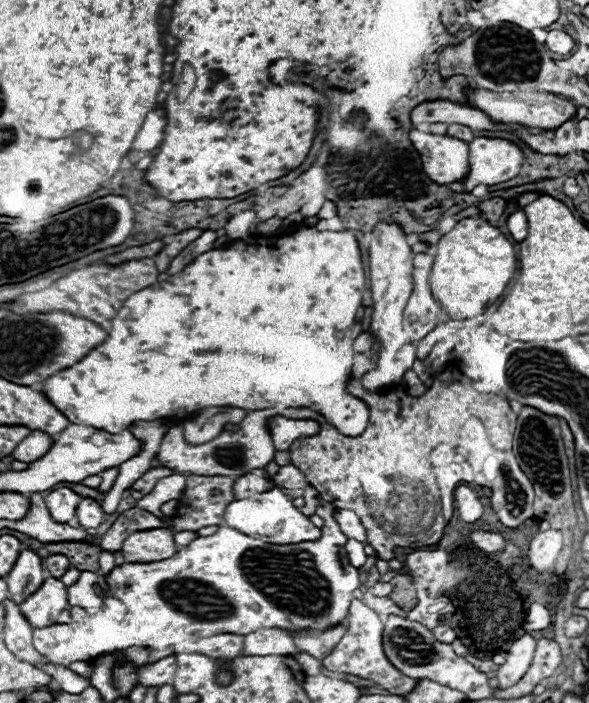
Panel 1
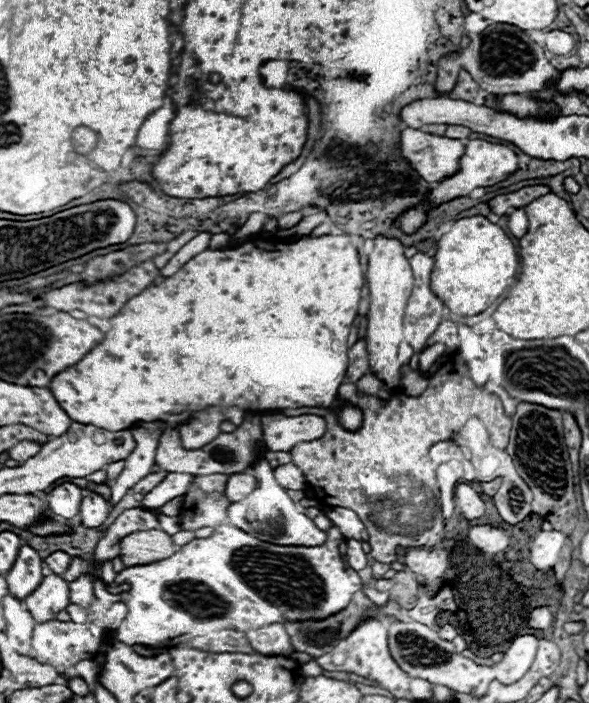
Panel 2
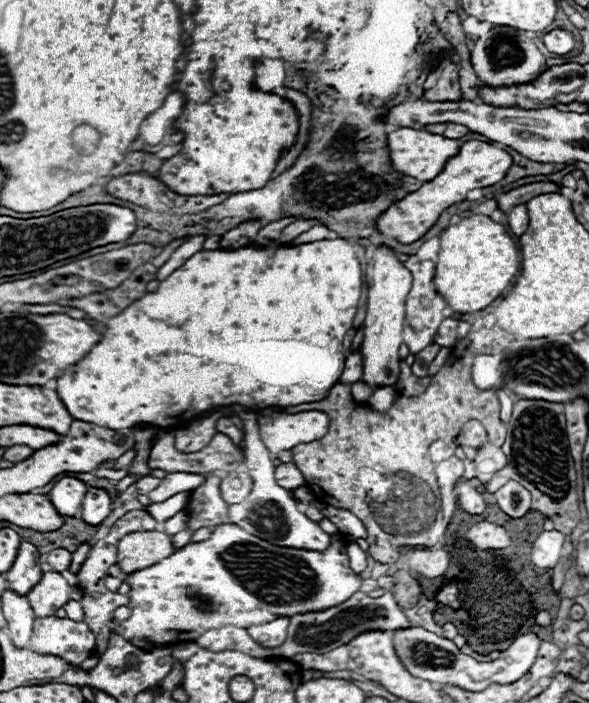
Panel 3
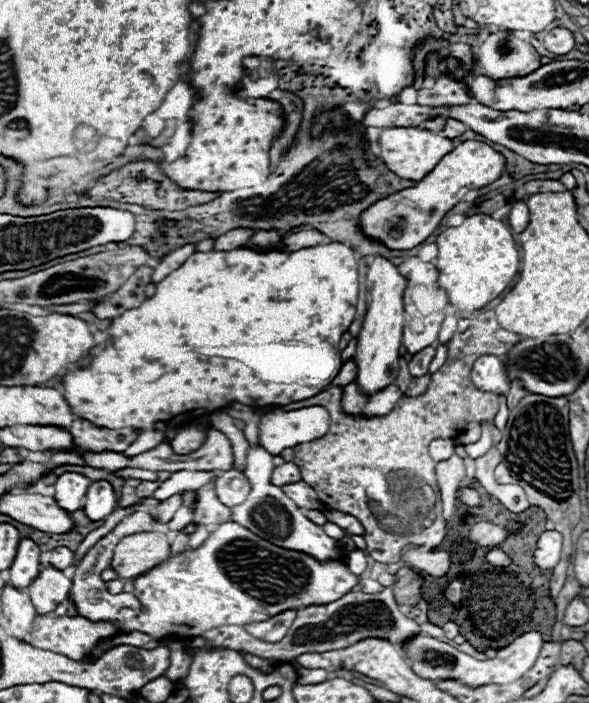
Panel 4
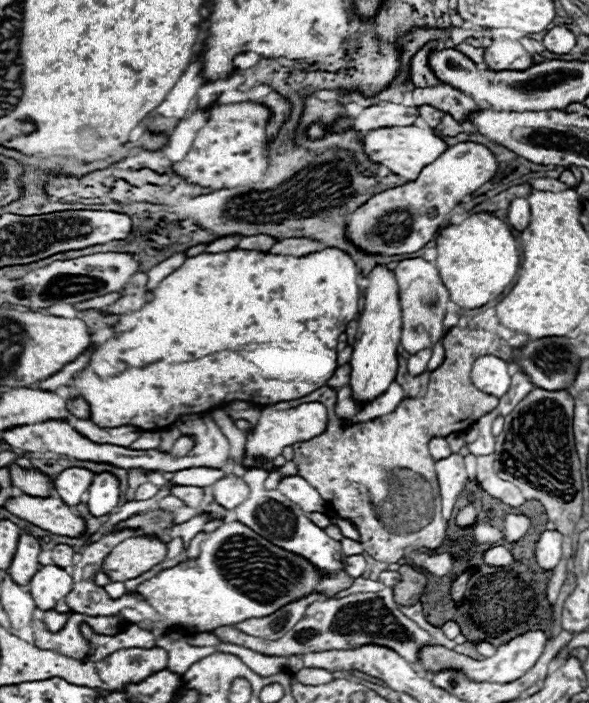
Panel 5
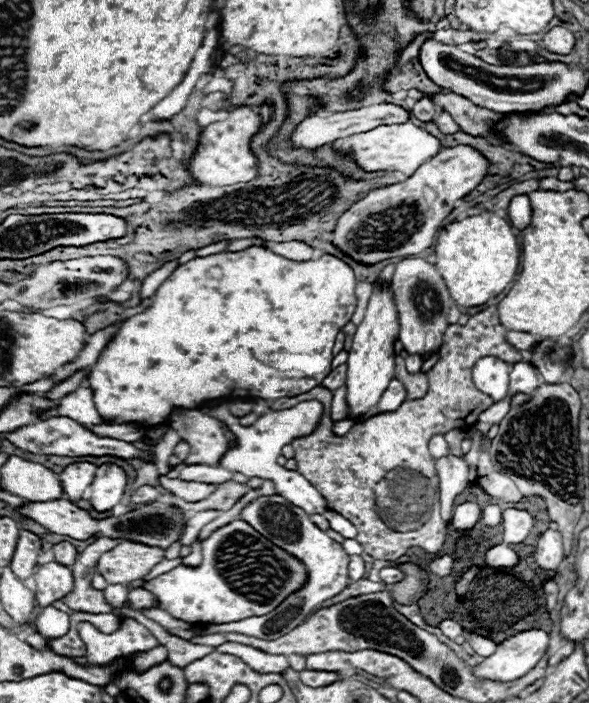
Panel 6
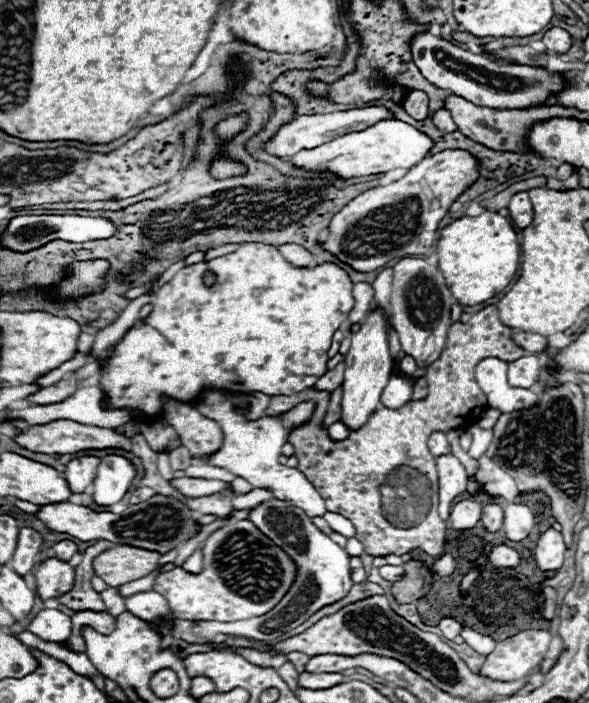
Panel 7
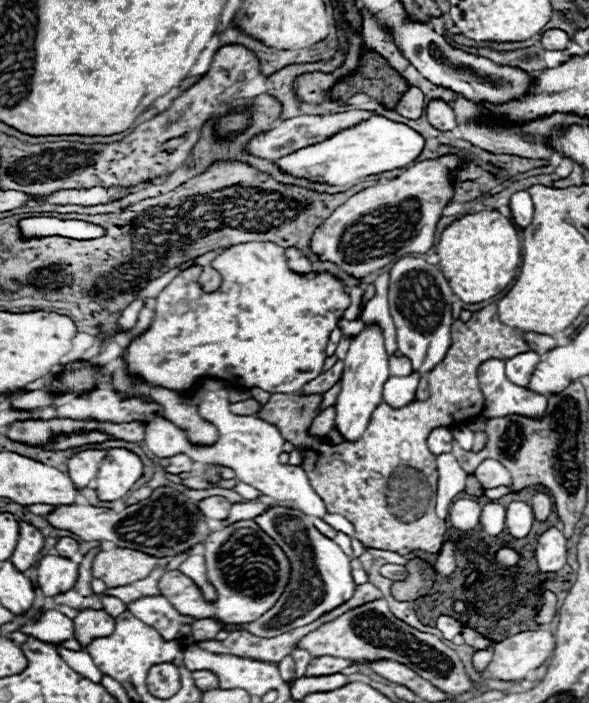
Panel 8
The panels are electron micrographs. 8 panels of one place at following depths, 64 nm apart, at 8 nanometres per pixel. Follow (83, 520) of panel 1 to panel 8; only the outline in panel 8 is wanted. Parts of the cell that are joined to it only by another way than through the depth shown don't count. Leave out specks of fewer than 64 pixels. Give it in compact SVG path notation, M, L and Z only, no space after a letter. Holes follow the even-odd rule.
M110 448L96 476L96 492L100 500L112 502L128 494L143 474L142 460L126 448Z

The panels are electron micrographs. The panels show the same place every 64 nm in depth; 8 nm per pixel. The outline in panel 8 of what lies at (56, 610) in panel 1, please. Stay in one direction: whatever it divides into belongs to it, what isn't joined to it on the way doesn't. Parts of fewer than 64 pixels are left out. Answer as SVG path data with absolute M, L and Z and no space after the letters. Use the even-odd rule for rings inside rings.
M48 554L38 562L38 586L44 596L54 596L70 590L78 578L78 564L68 558Z

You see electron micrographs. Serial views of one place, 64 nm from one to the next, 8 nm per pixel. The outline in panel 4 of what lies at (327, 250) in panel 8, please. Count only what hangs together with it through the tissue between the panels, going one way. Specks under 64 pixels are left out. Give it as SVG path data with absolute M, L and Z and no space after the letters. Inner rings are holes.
M466 140L460 142L450 154L446 154L438 166L434 166L420 182L400 192L394 192L370 208L366 208L358 222L366 236L378 240L390 250L412 250L420 246L442 222L448 210L452 210L462 198L476 188L488 186L500 178L504 170L504 158L484 142Z

